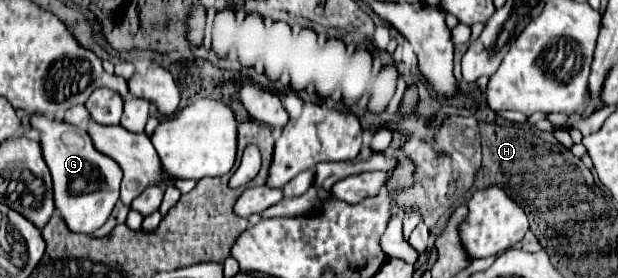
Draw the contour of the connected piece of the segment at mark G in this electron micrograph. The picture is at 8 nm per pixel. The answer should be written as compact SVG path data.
M33 114L31 126L41 134L39 140L43 148L43 158L53 176L57 212L61 214L71 232L93 234L107 222L115 202L119 200L119 164L113 158L101 154L93 146L89 134L79 126L55 120L45 114Z

